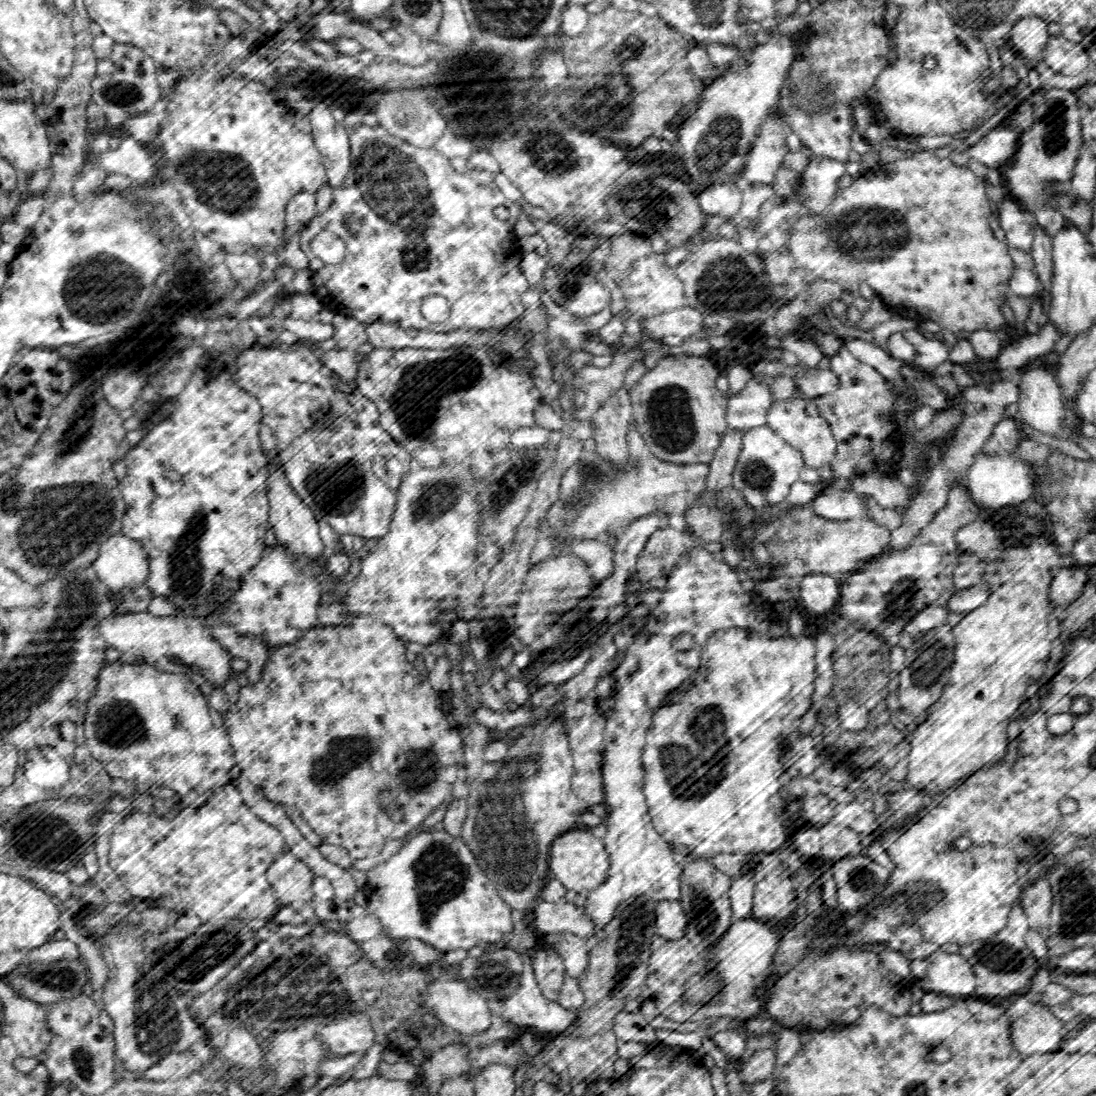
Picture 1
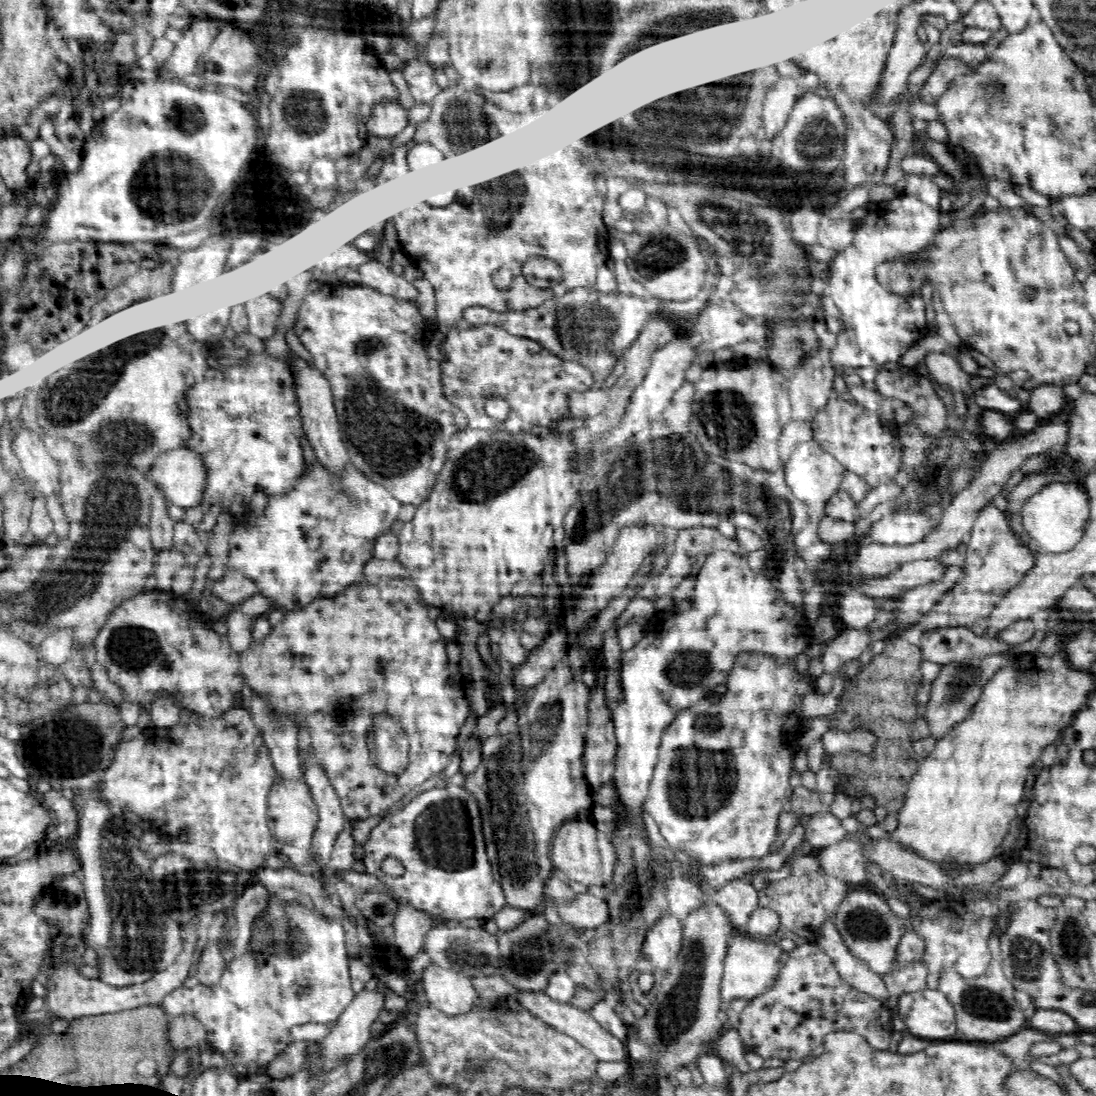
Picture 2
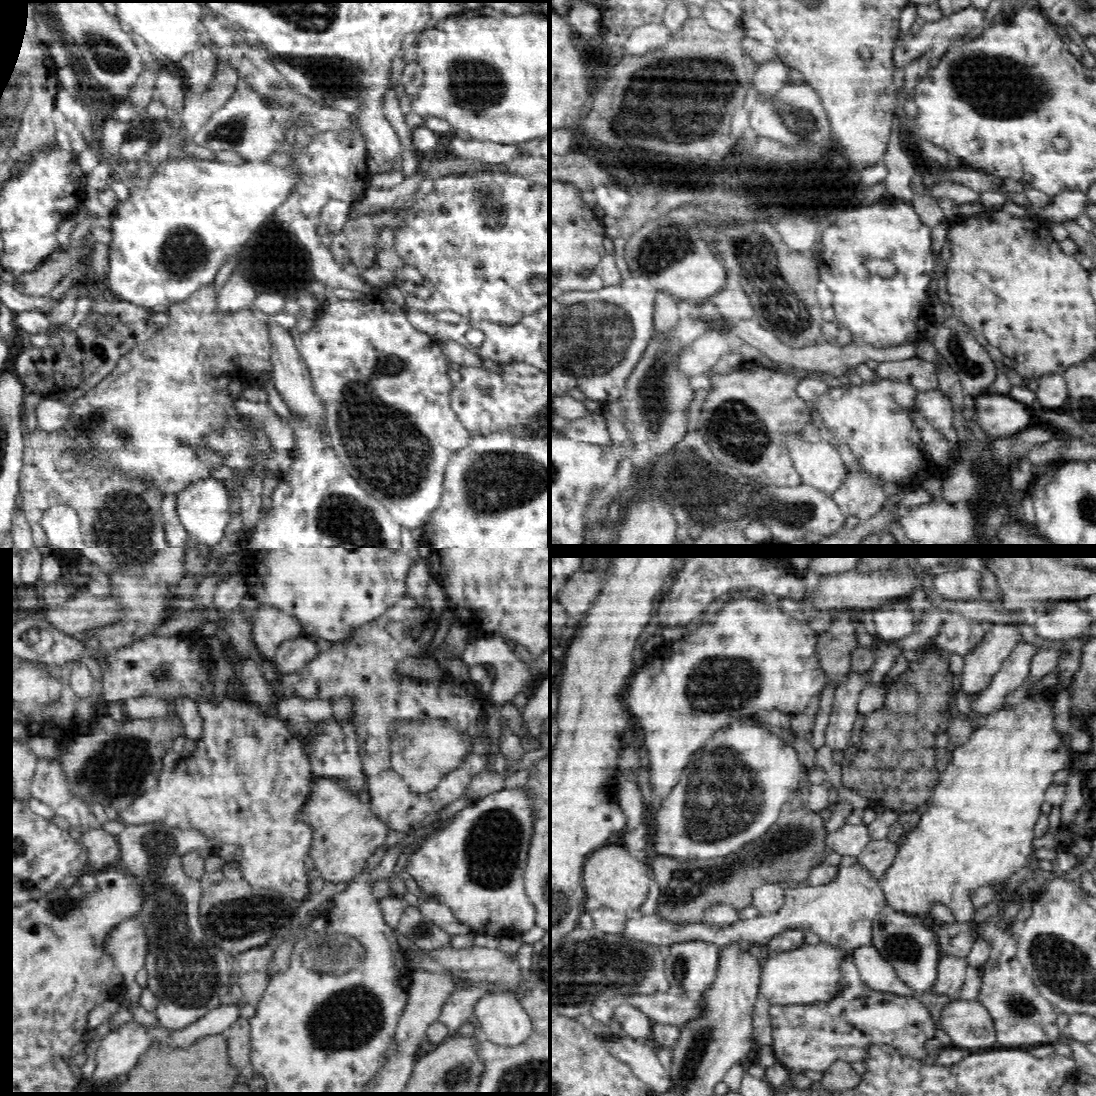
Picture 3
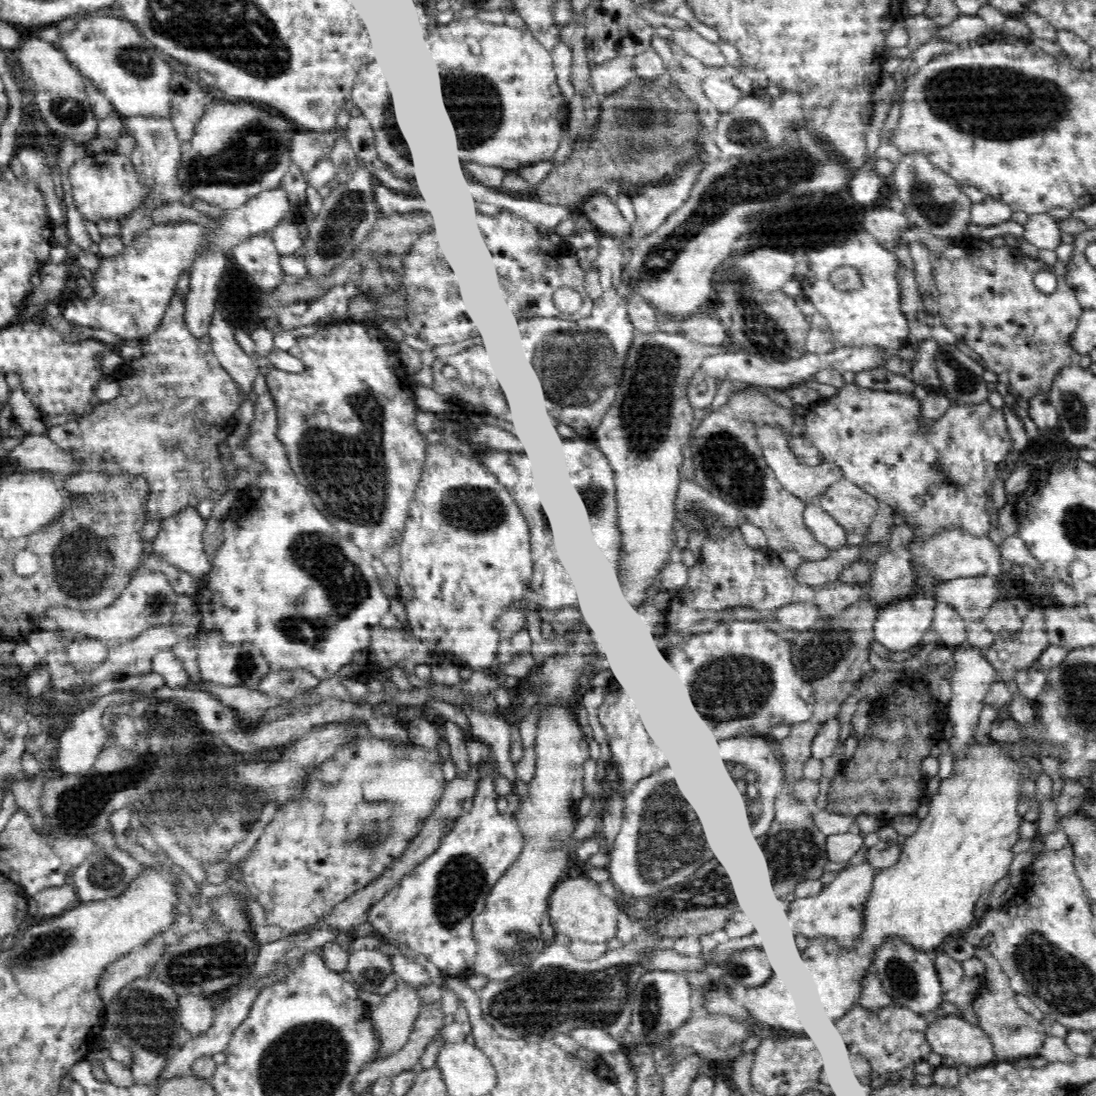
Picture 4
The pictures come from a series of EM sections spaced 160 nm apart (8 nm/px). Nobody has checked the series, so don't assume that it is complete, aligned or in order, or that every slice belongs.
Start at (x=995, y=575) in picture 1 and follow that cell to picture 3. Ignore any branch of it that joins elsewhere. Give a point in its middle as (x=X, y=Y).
(x=980, y=828)

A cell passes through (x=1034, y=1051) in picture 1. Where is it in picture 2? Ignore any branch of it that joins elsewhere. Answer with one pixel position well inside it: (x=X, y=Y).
(x=1023, y=1084)

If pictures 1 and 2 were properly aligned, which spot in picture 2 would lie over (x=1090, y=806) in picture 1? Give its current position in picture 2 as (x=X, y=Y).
(x=1089, y=866)

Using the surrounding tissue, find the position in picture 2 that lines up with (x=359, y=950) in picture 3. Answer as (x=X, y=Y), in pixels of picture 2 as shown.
(x=314, y=919)

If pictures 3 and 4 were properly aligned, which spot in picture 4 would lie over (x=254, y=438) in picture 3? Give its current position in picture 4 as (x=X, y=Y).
(x=220, y=481)

